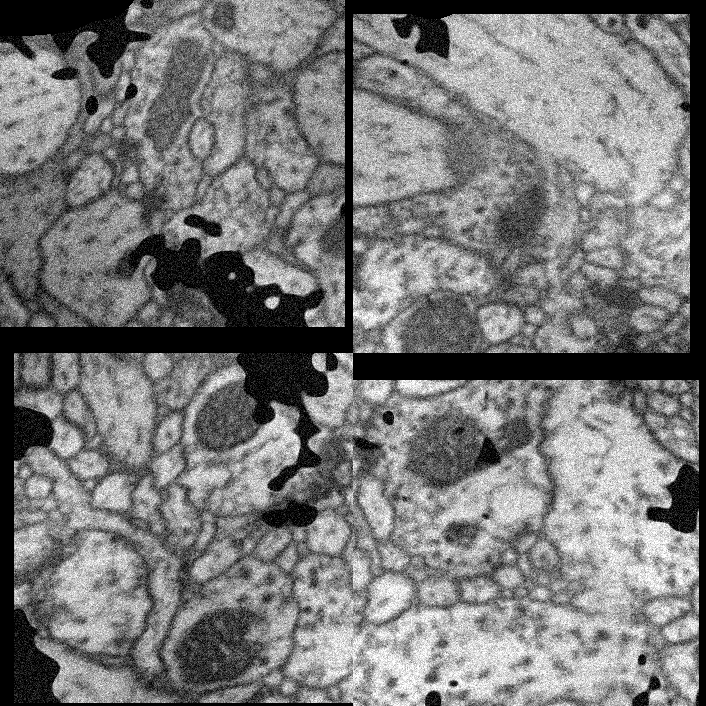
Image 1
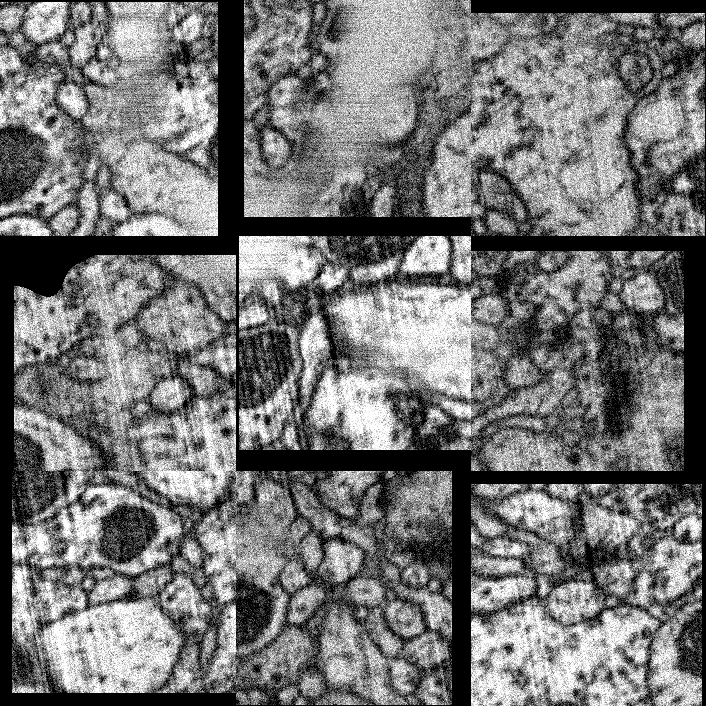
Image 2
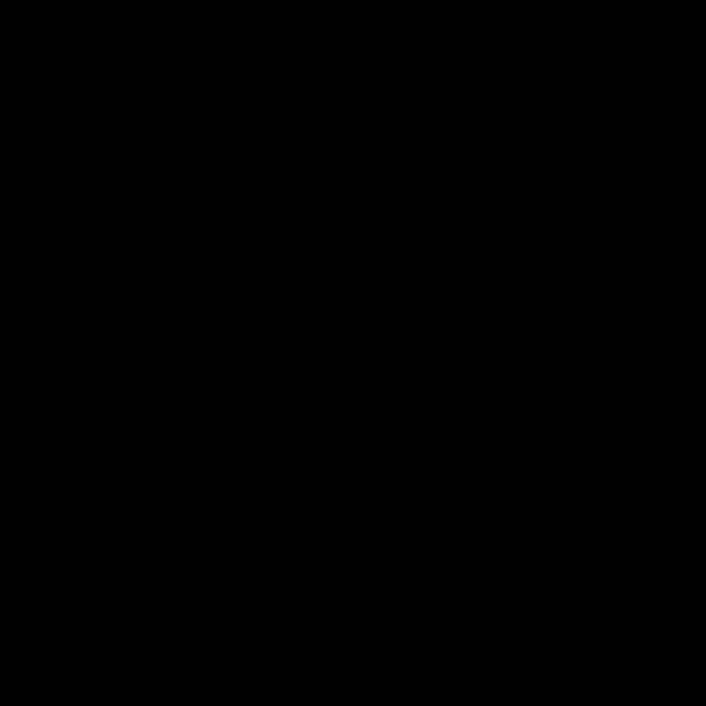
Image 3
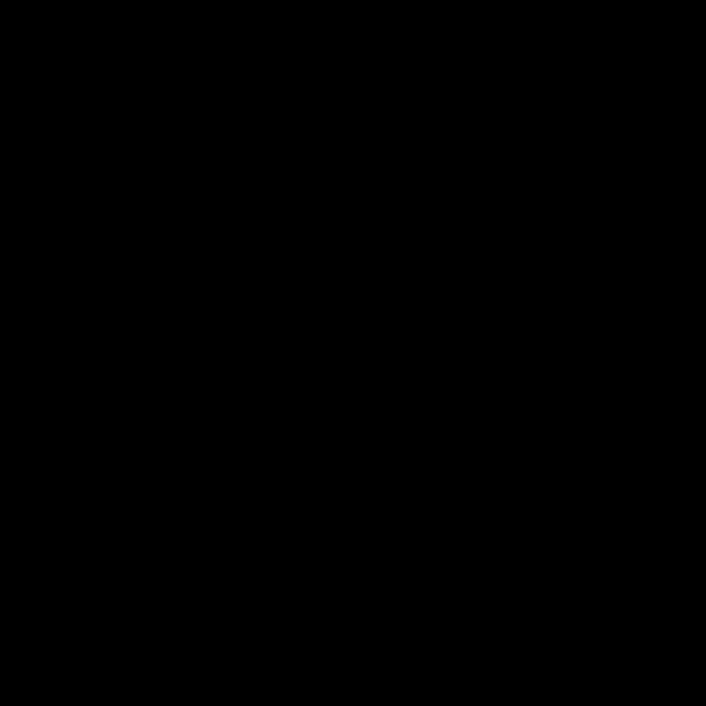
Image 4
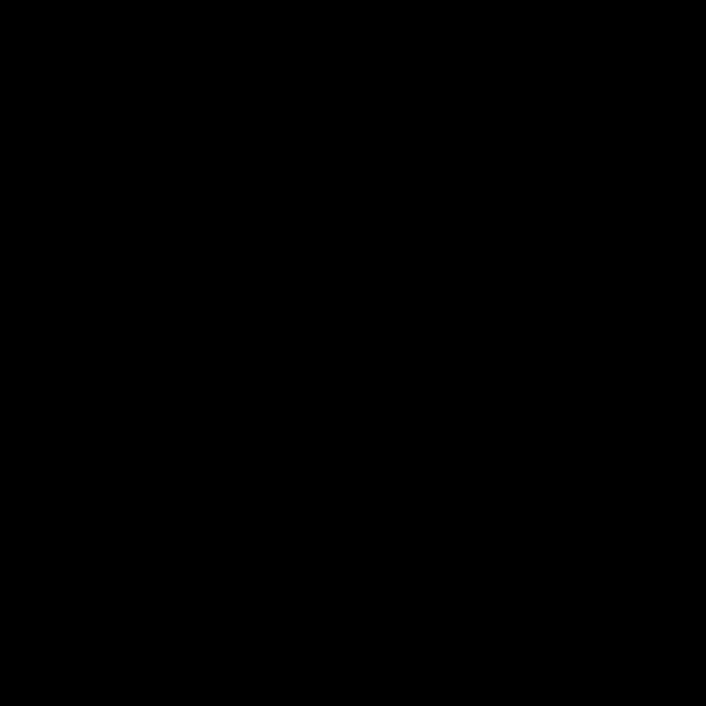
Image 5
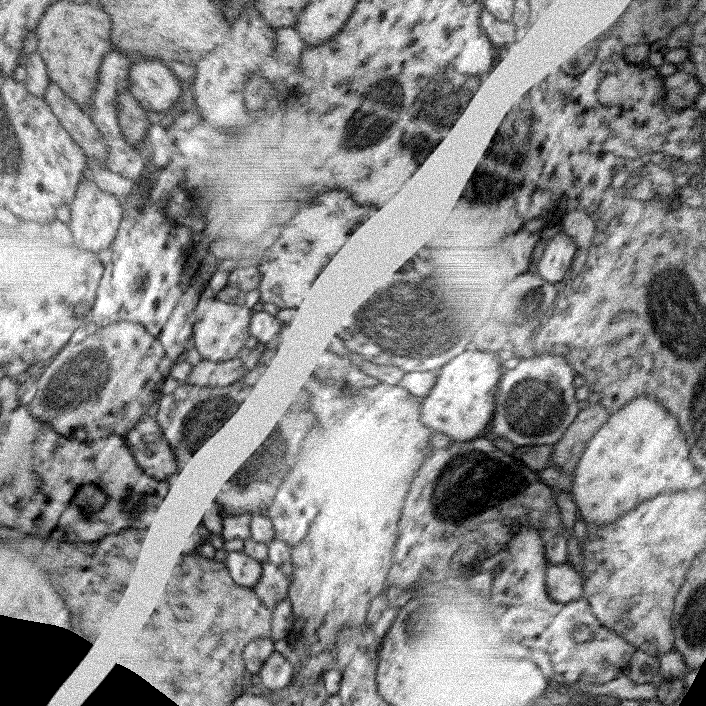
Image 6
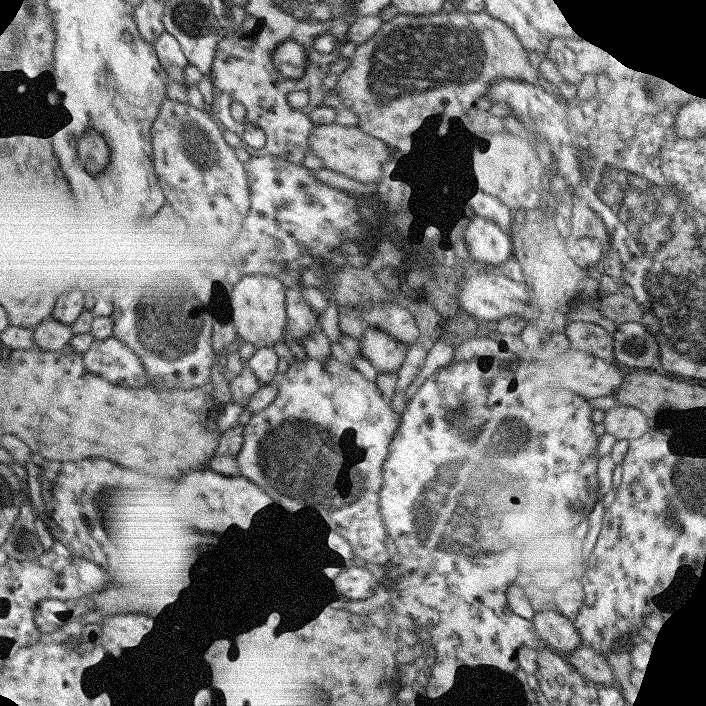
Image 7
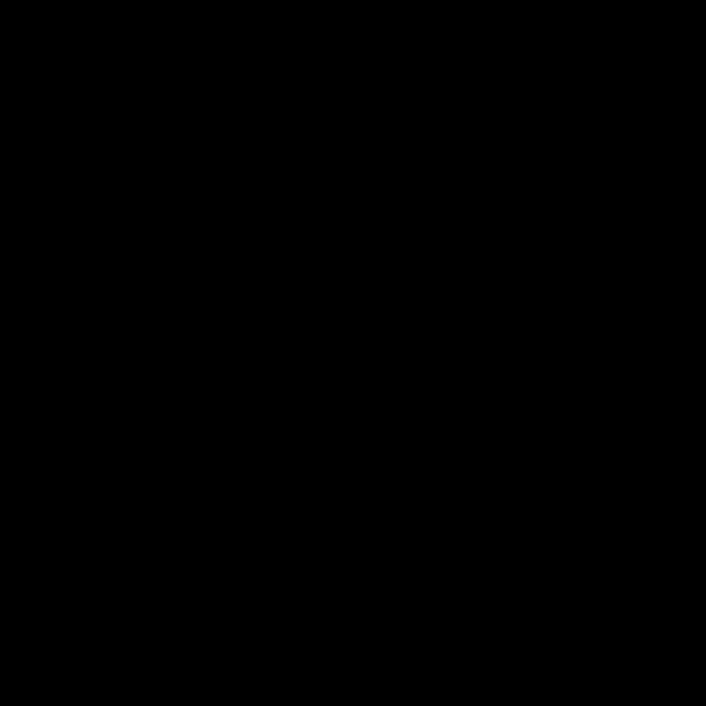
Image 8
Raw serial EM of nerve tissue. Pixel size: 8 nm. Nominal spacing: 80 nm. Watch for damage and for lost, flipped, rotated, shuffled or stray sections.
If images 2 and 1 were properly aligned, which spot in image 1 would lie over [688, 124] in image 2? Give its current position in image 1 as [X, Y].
[479, 501]

